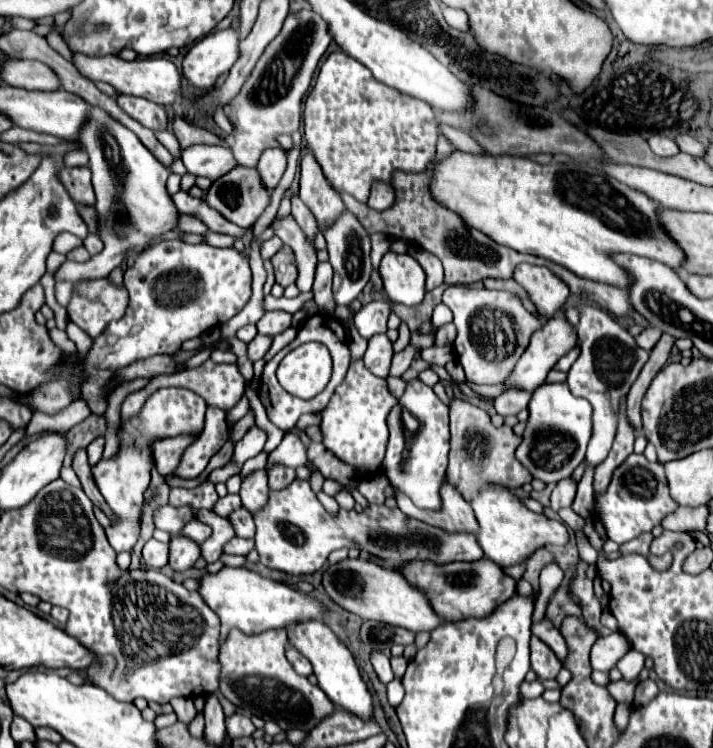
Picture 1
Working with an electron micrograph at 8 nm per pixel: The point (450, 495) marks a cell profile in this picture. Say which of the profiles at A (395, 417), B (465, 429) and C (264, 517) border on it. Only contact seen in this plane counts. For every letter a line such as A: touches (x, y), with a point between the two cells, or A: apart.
A: touches (421, 507)
B: touches (457, 491)
C: touches (433, 525)

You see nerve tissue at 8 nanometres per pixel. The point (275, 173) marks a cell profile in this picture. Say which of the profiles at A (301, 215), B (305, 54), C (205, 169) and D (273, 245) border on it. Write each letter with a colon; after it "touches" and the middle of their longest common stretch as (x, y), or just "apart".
A: apart
B: touches (264, 150)
C: apart
D: apart

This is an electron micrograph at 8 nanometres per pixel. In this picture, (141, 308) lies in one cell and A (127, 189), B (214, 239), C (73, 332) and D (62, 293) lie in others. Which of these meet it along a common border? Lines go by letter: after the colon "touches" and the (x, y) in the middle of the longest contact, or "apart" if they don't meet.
A: touches (142, 250)
B: touches (217, 246)
C: touches (89, 349)
D: apart

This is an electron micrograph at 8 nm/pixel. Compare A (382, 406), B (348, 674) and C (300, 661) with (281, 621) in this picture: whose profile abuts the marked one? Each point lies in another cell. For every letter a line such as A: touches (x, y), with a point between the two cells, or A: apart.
A: apart
B: touches (303, 621)
C: apart

